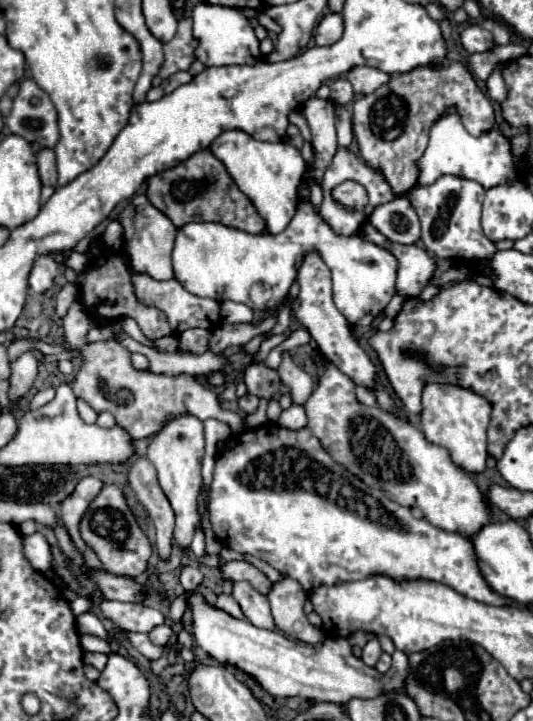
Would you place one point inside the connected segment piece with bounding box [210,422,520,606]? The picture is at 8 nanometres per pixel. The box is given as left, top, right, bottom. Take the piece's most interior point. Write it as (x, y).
(277, 494)

